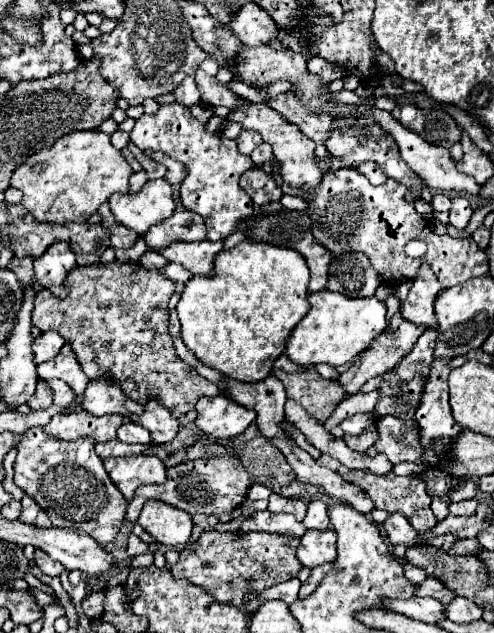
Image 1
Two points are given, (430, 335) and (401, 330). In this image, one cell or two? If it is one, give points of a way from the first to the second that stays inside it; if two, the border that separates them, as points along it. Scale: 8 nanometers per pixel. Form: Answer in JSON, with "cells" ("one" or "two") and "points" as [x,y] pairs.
{"cells":"two","points":[[395,369],[396,364],[409,351],[412,351],[413,345],[418,341],[424,328]]}

